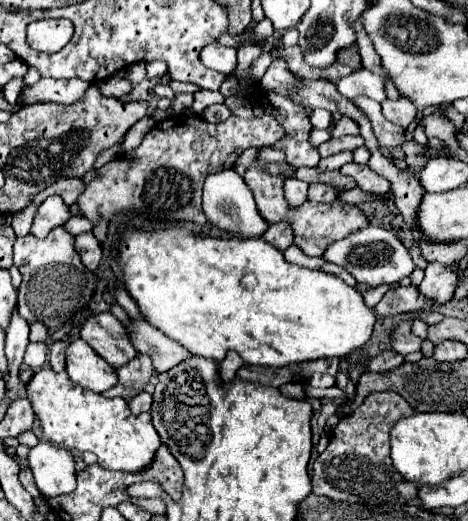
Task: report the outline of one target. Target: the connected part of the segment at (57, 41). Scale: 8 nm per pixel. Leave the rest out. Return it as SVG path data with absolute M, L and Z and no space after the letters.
M40 20L28 24L28 44L38 52L58 52L72 38L70 20Z

